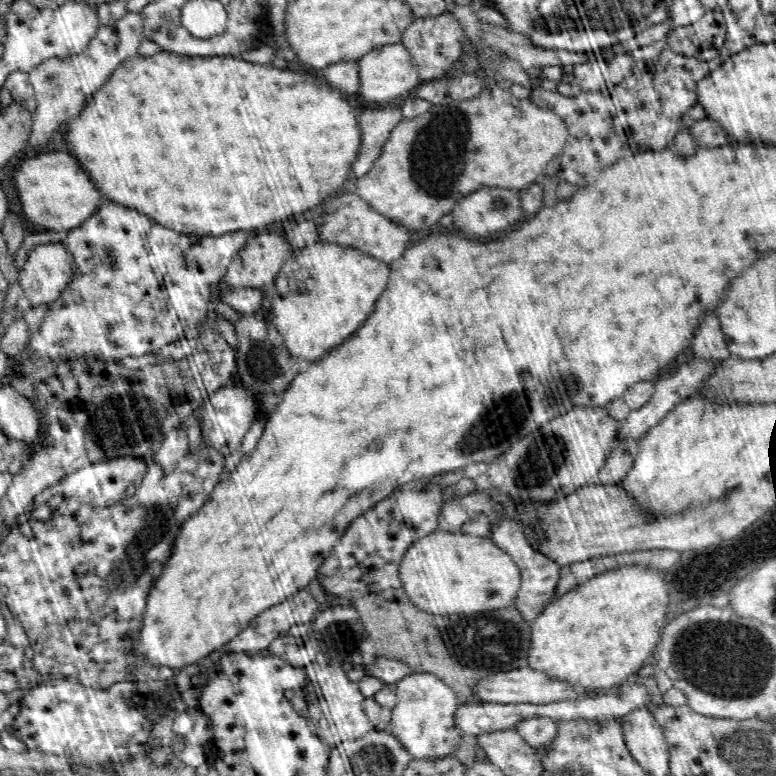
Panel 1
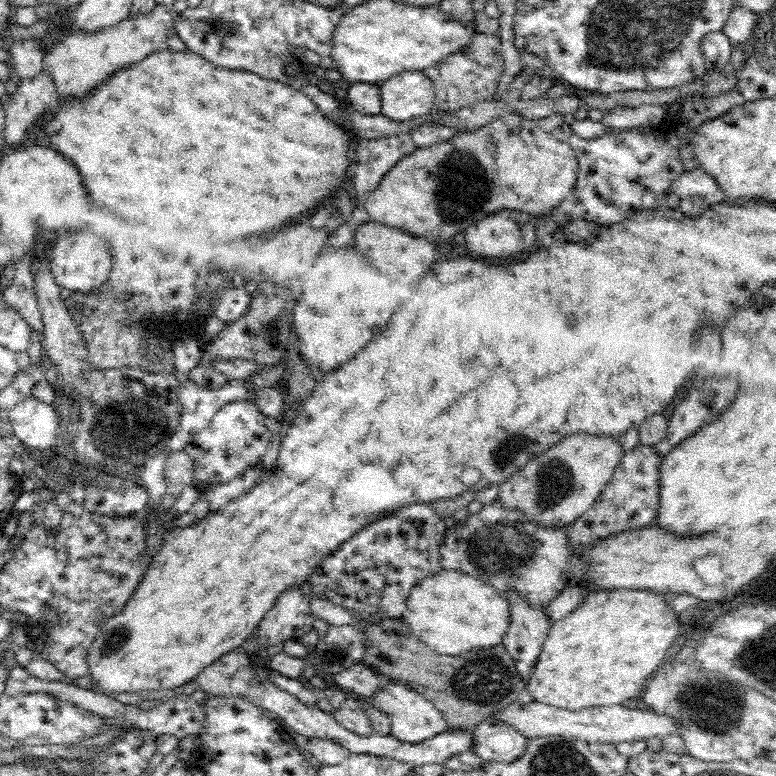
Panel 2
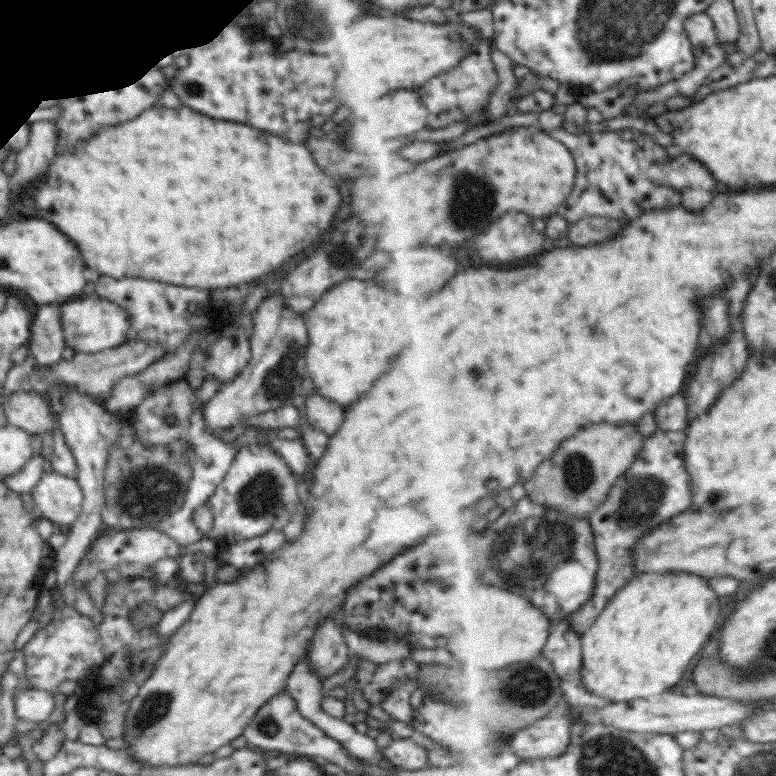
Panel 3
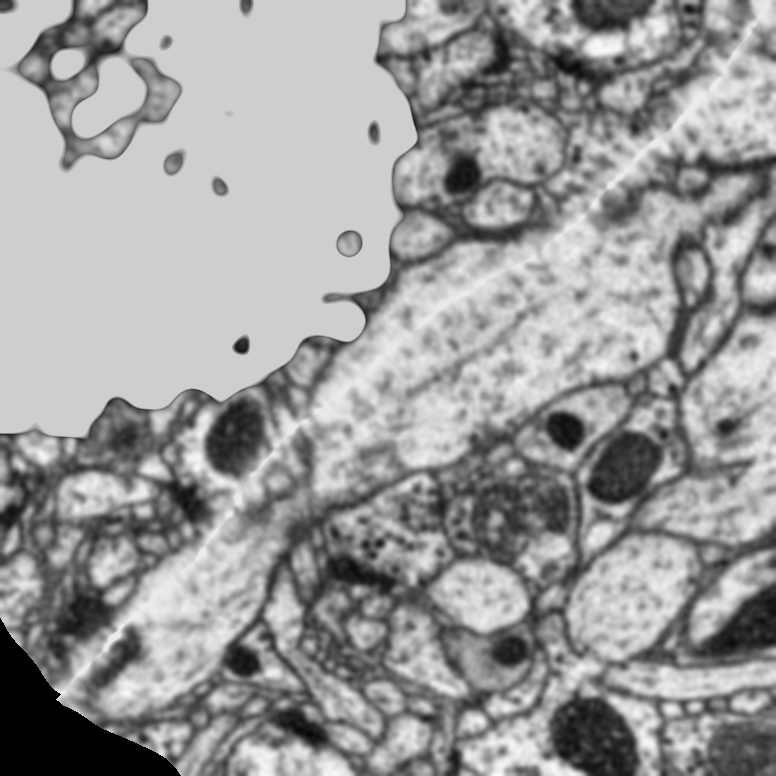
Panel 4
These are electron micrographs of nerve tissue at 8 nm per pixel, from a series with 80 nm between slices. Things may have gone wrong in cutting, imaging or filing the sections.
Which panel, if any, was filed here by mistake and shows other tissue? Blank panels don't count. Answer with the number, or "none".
none

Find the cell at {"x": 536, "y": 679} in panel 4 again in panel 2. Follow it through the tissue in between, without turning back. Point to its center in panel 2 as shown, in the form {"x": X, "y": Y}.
{"x": 493, "y": 740}

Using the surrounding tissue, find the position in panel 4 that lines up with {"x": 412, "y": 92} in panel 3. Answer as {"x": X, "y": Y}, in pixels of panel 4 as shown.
{"x": 401, "y": 58}

